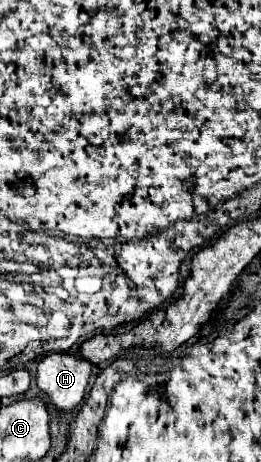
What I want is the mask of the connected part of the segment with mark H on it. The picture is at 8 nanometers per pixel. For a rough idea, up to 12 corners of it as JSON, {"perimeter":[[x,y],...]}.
{"perimeter":[[48,354],[38,364],[38,386],[58,410],[84,398],[92,362]]}

